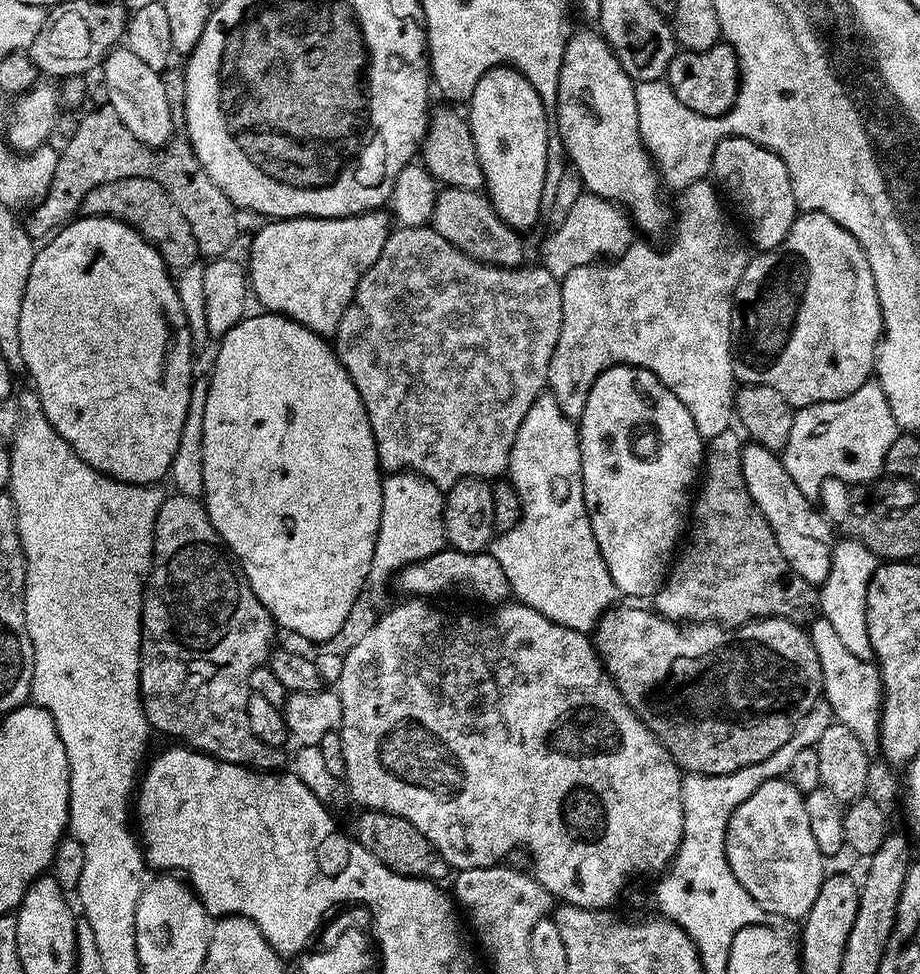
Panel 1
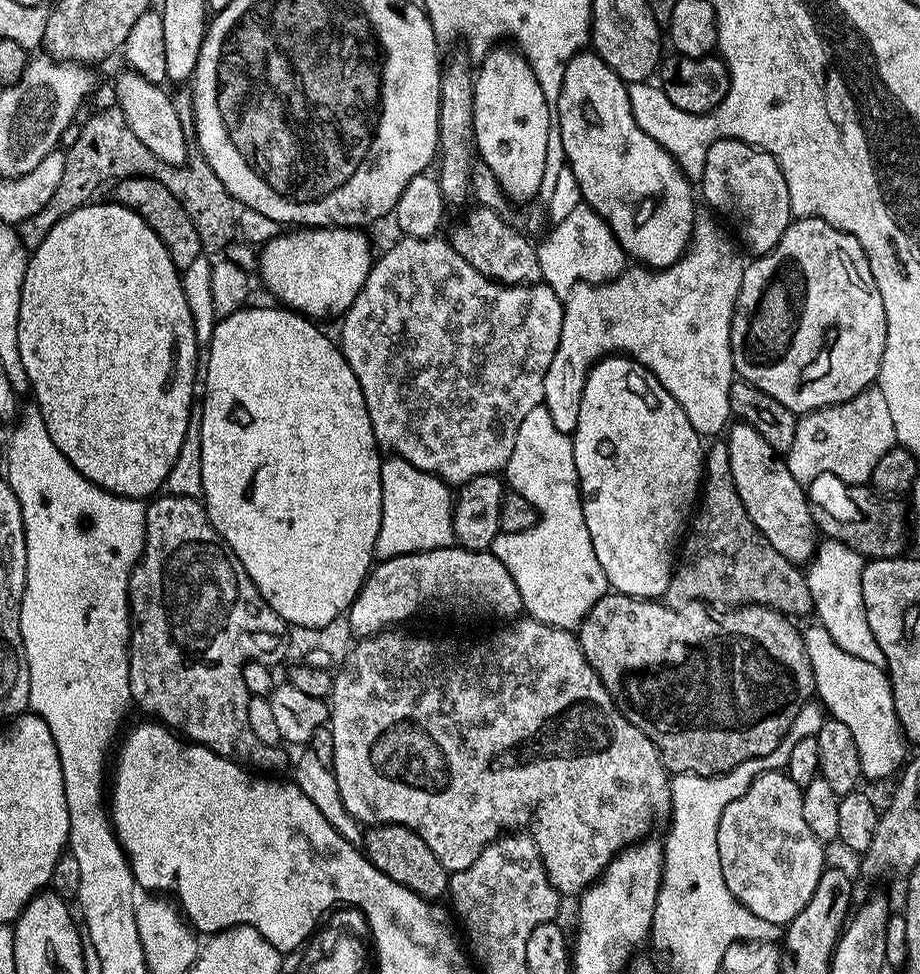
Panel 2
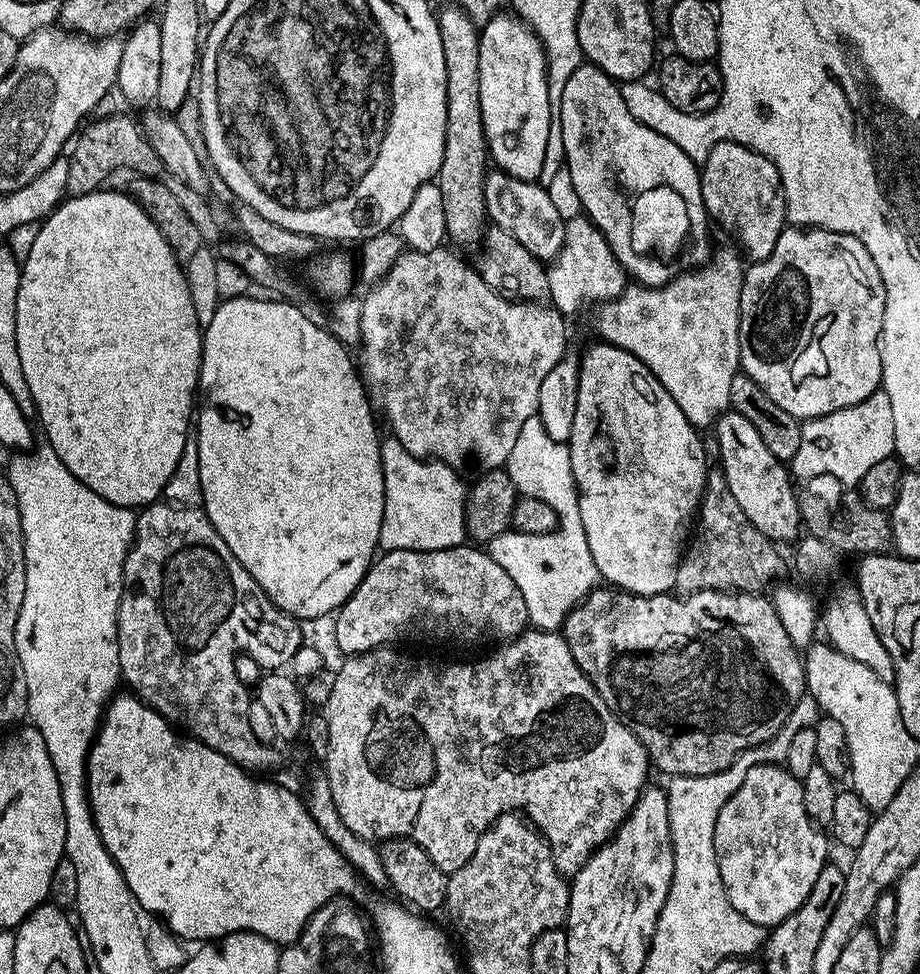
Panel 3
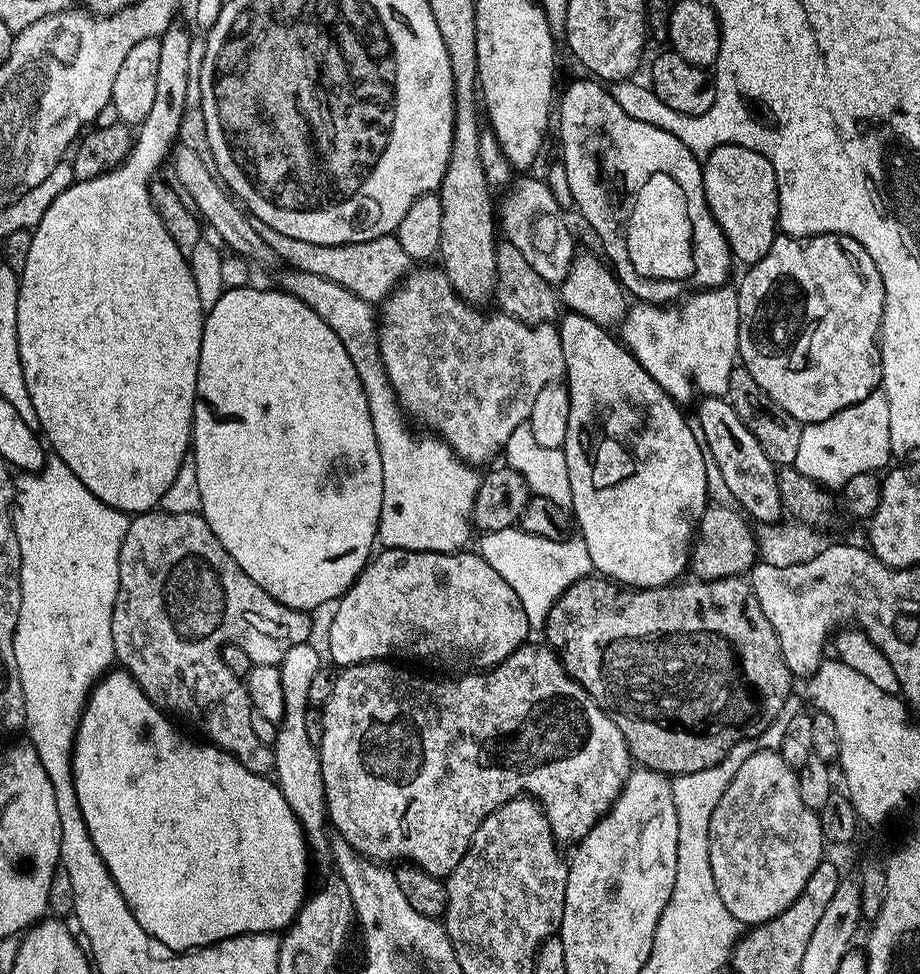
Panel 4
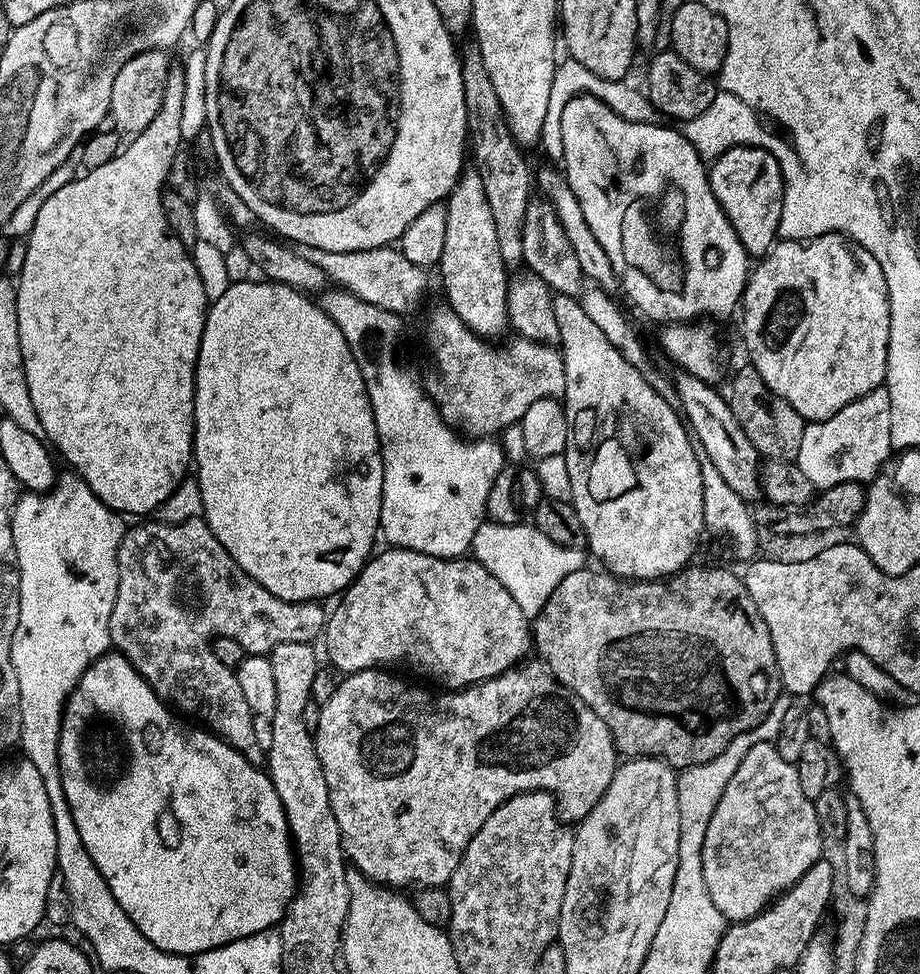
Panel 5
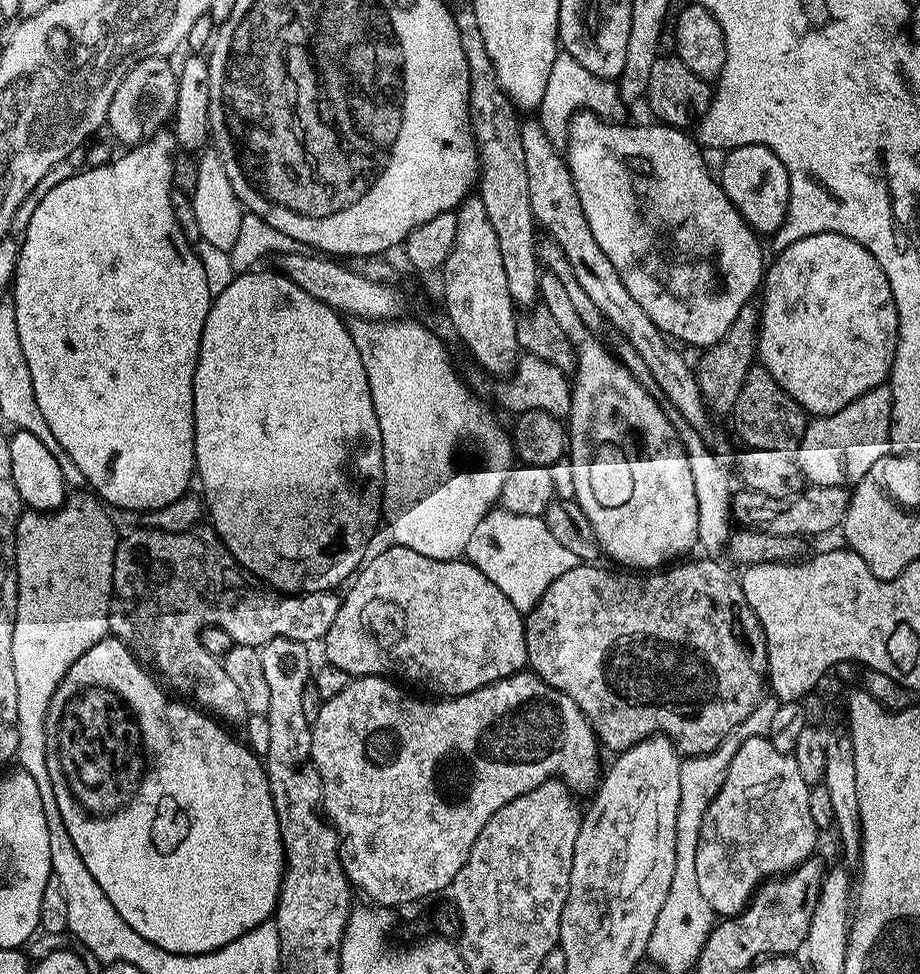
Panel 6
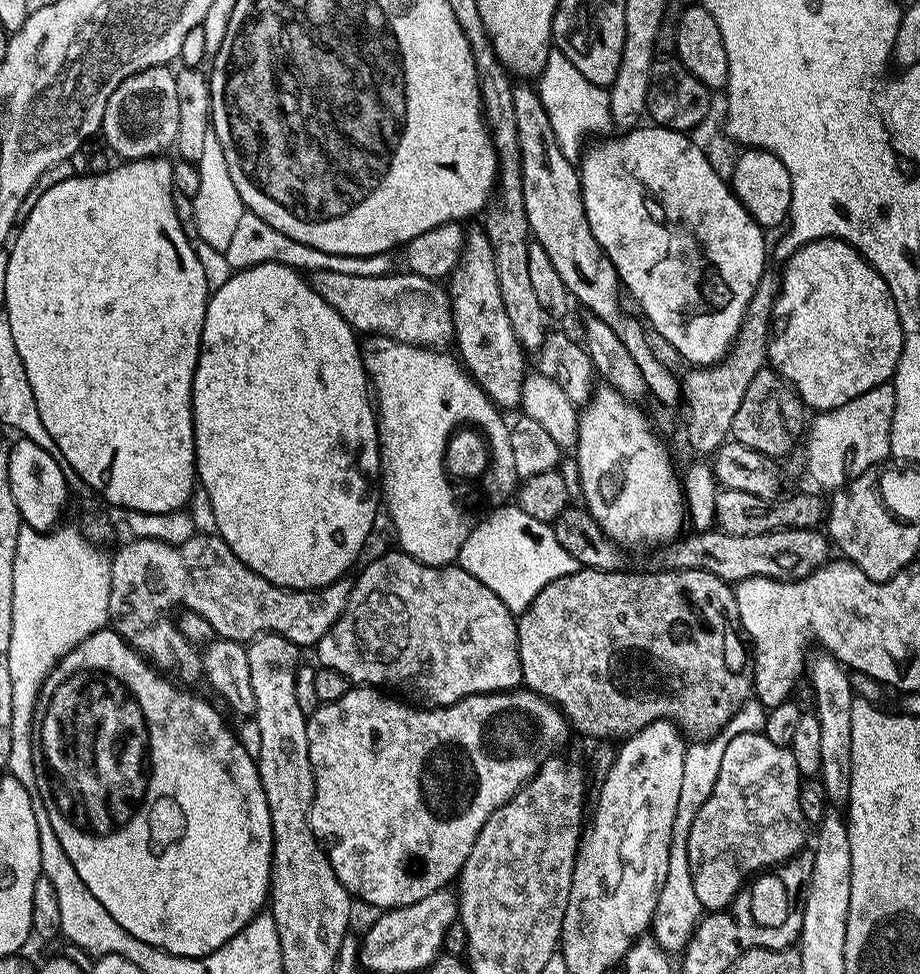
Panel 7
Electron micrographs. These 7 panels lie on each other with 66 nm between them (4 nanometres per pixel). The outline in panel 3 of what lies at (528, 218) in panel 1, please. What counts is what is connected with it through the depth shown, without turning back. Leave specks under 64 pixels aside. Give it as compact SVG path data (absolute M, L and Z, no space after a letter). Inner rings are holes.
M497 14L479 29L478 72L474 91L482 98L488 155L501 173L539 181L550 138L548 59L536 33L515 14Z

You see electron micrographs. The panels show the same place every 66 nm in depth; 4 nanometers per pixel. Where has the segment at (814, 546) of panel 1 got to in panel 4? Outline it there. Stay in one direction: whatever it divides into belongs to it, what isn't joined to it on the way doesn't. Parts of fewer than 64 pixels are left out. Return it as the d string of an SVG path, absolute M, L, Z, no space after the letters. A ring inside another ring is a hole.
M703 397L698 403L698 422L703 443L710 448L735 505L758 524L777 523L784 514L778 484L778 468L766 456L756 436L744 426L740 416L723 397Z

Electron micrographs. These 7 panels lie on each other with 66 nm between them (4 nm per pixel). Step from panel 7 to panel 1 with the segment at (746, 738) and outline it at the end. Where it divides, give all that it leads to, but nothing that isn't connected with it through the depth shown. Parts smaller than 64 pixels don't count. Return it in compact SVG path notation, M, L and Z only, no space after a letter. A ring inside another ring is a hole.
M787 778L767 780L730 814L730 822L726 826L724 835L724 853L730 862L730 870L734 878L770 914L778 914L789 922L803 921L810 906L814 906L814 898L818 898L818 890L822 886L825 874L823 872L824 855L819 852L814 842L814 835L810 831L809 819L806 816L805 795L795 789Z

